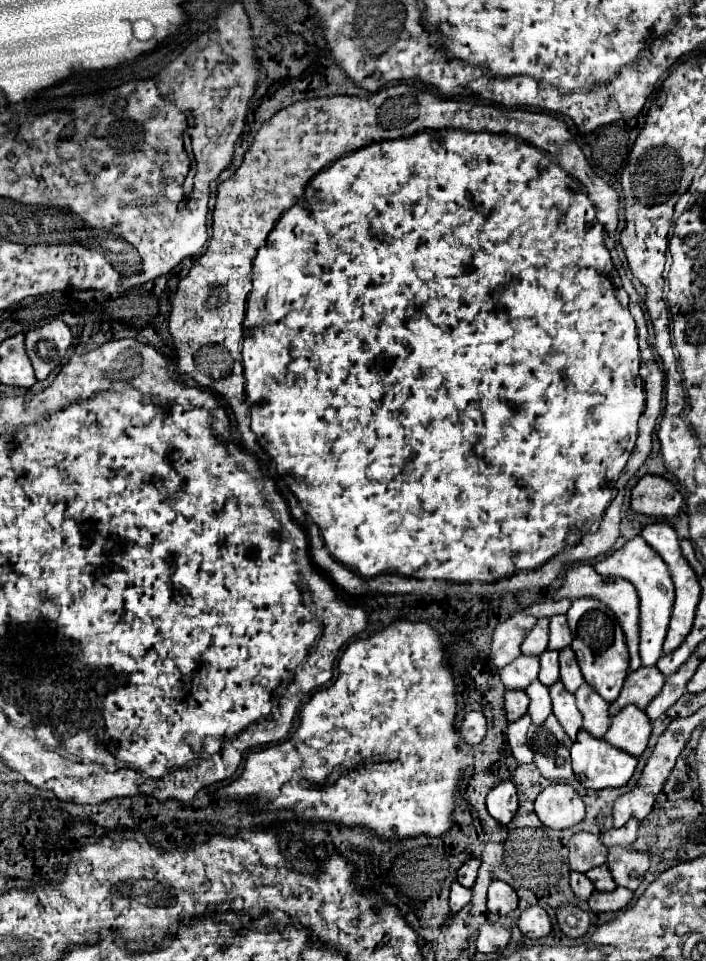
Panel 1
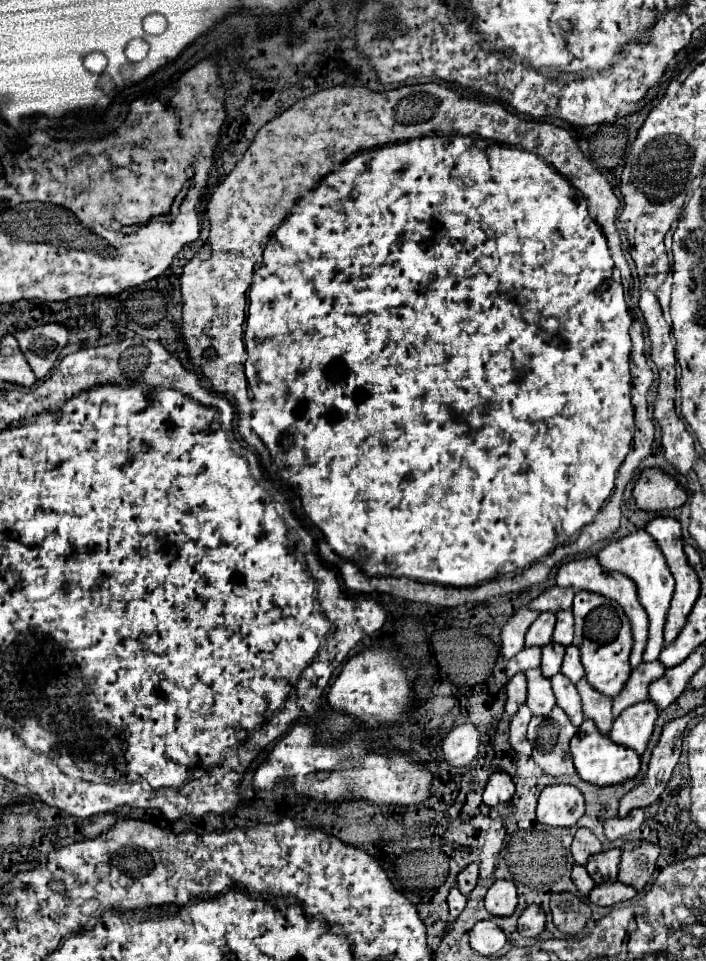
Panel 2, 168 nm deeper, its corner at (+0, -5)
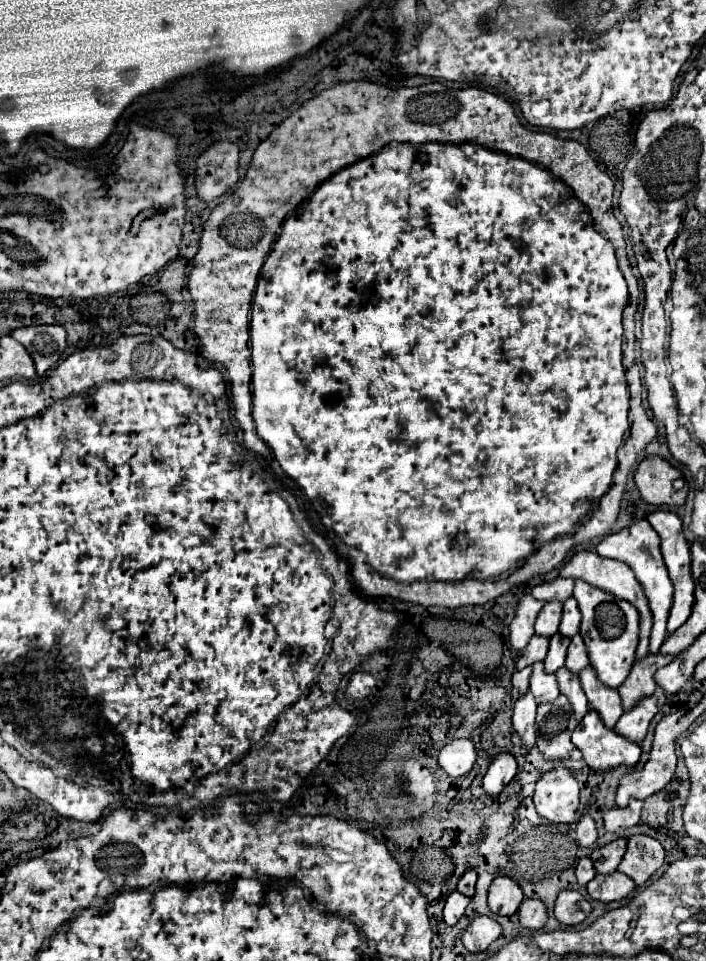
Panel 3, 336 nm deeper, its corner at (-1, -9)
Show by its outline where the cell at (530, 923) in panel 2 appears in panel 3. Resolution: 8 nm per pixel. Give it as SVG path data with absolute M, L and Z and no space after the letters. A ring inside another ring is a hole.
M523 900L517 914L519 914L521 926L527 930L541 930L547 922L547 910L541 900Z

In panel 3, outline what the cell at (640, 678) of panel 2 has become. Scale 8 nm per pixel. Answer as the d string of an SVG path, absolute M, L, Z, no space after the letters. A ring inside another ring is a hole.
M649 654L645 660L637 660L631 668L631 674L627 680L617 688L621 700L623 700L623 710L629 712L639 700L651 696L655 692L655 680L653 674L667 666L673 658L671 656L661 656L661 654Z

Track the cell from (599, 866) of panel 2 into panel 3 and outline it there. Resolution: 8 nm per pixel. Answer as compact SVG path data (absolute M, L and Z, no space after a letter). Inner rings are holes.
M617 838L601 848L593 848L591 852L591 860L595 866L597 874L613 874L617 872L617 866L625 854L627 848L627 840L625 838Z

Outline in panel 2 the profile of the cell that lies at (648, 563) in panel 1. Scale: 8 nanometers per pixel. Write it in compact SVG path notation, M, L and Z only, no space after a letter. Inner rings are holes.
M636 530L630 536L624 536L622 540L610 542L606 544L600 552L598 552L598 562L602 568L606 570L618 570L622 574L626 574L628 578L632 578L636 582L638 588L638 598L640 604L644 606L648 620L650 620L650 638L648 638L648 646L644 652L644 662L652 662L658 658L658 654L664 648L664 622L666 622L666 612L670 608L670 600L674 594L674 578L670 574L670 568L662 556L662 550L658 548L656 540L652 540L652 536L648 536L646 530Z

